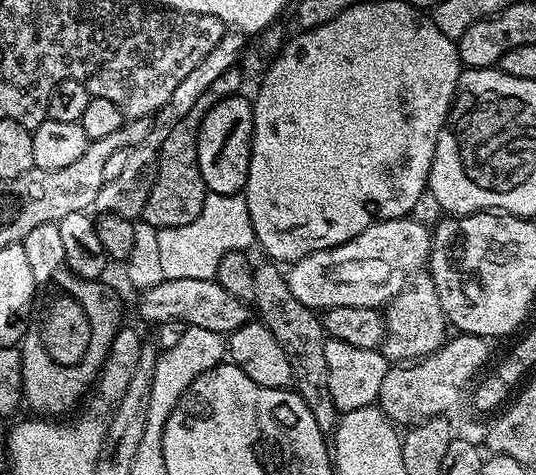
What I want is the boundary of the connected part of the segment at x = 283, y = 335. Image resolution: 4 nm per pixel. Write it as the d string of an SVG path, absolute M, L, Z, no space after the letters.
M265 263L253 265L256 294L252 304L256 309L257 319L268 330L272 330L272 338L280 342L280 350L284 350L288 366L292 366L293 391L298 393L304 406L312 410L316 426L320 426L324 434L333 433L338 427L340 413L336 402L332 402L332 390L328 390L328 362L324 358L324 346L328 339L326 329L315 309L304 306L304 302L296 302L296 294L288 290L286 272L278 269L281 267L277 263Z

